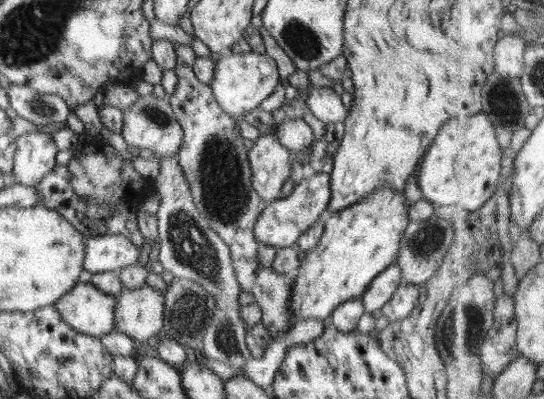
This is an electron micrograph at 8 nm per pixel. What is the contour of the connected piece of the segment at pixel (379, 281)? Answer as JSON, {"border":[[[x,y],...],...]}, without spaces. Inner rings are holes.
{"border":[[[395,262],[371,281],[361,297],[365,312],[372,313],[375,309],[382,309],[385,302],[391,299],[398,286],[402,284],[401,272],[401,266]]]}

